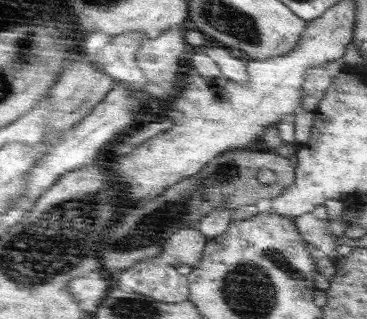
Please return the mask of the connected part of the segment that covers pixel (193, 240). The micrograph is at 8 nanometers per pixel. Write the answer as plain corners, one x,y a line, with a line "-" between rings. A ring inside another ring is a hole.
188,225
168,238
161,253
172,255
178,265
187,263
193,268
201,261
207,242
197,225

